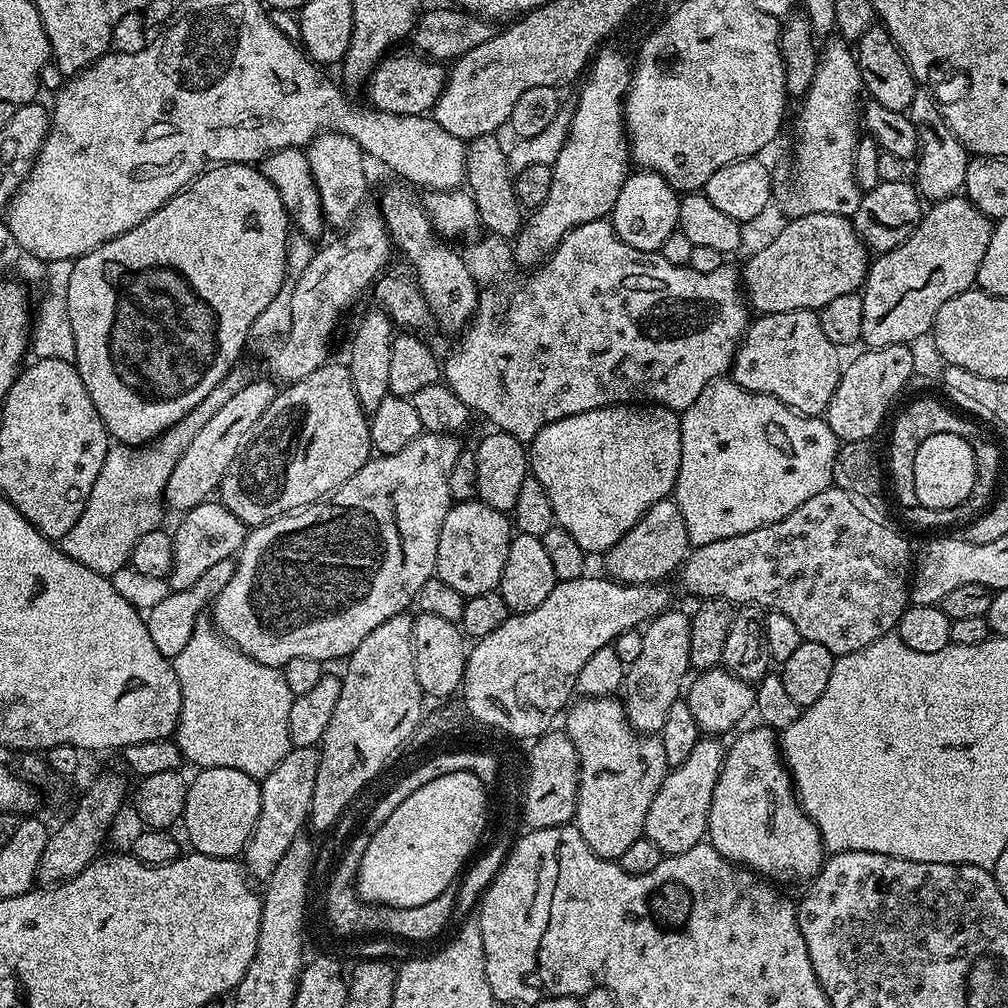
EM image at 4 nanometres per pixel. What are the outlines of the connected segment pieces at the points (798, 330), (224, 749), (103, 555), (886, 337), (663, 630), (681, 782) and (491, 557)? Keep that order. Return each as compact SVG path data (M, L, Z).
M799 308L789 312L769 312L760 314L749 323L736 347L736 356L732 360L730 378L738 386L750 390L754 394L766 394L781 400L793 412L801 412L803 416L823 417L828 411L830 398L834 398L834 390L840 381L842 371L841 353L835 344L826 338L822 331L819 315L811 308Z
M201 618L194 626L190 642L174 659L178 686L182 692L180 720L176 723L174 739L180 747L180 755L185 761L197 764L197 769L229 768L242 770L242 774L253 776L257 782L264 779L282 758L286 758L292 747L288 723L293 694L286 686L283 671L271 668L262 662L250 659L237 650L236 645L229 644L216 630L211 619Z
M216 392L206 394L190 414L159 437L160 444L141 450L130 446L109 447L106 462L102 462L102 470L98 470L98 478L94 478L94 490L90 490L90 498L86 498L82 518L78 518L59 541L60 549L74 562L82 562L82 566L103 576L115 577L115 572L131 561L134 542L138 542L142 534L150 534L150 530L161 527L160 519L166 513L164 491L170 470L174 470L186 446L194 442L194 434L198 434L214 414L218 414L219 405Z
M957 194L945 200L937 200L932 208L920 217L920 224L897 248L881 252L869 263L868 275L862 285L862 334L860 340L868 348L881 348L895 344L911 345L919 336L927 337L932 324L936 320L938 310L950 298L967 292L976 283L976 275L982 262L982 254L986 254L986 246L990 246L990 234L994 224L989 217L968 201L967 196Z
M675 610L655 616L653 620L643 625L642 654L638 654L633 664L627 665L622 689L624 712L635 732L659 734L662 722L666 722L670 706L674 706L674 702L681 699L684 675L690 672L691 625L687 611L684 613Z
M702 738L690 750L690 758L686 758L682 763L675 765L664 776L662 786L658 786L658 794L654 794L654 802L650 802L650 810L646 810L646 822L644 823L644 836L654 846L658 846L665 856L677 856L690 846L701 843L705 839L708 830L708 815L710 814L710 802L714 798L714 786L720 777L720 771L724 765L725 745L719 744L719 739Z
M477 498L461 500L453 503L442 522L442 530L438 534L438 554L436 555L436 576L449 586L454 586L465 598L474 594L486 594L499 589L502 570L506 566L506 554L512 545L514 525L507 515L490 506L486 506Z

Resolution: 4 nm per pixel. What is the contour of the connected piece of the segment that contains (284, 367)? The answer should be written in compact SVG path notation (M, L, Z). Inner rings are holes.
M365 202L361 204L356 215L352 217L352 223L339 233L337 240L332 240L324 249L313 251L310 258L310 266L295 277L296 285L292 288L292 296L287 297L290 308L290 326L283 337L275 341L276 344L268 352L268 368L271 375L277 381L285 385L293 384L295 380L306 378L306 374L314 374L314 370L329 363L328 347L332 344L332 335L344 316L344 311L359 298L360 294L385 271L388 259L394 253L394 245L391 236L388 235L388 227L384 224L384 217L375 203Z

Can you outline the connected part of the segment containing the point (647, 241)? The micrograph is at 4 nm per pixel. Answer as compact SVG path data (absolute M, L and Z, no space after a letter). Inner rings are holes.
M633 171L624 180L622 190L618 190L618 202L614 202L610 213L610 223L616 231L617 238L622 242L626 242L626 246L634 246L634 250L659 252L662 242L666 242L666 238L670 238L670 234L677 231L680 197L681 193L671 188L666 182L666 178L662 178L657 172Z

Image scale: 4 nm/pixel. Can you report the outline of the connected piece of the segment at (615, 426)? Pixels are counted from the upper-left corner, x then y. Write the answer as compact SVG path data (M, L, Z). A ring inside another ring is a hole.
M636 402L609 404L607 408L563 416L542 426L527 449L530 474L548 492L556 524L565 528L586 554L607 553L647 514L654 502L673 495L682 462L680 416L660 404L640 406Z

